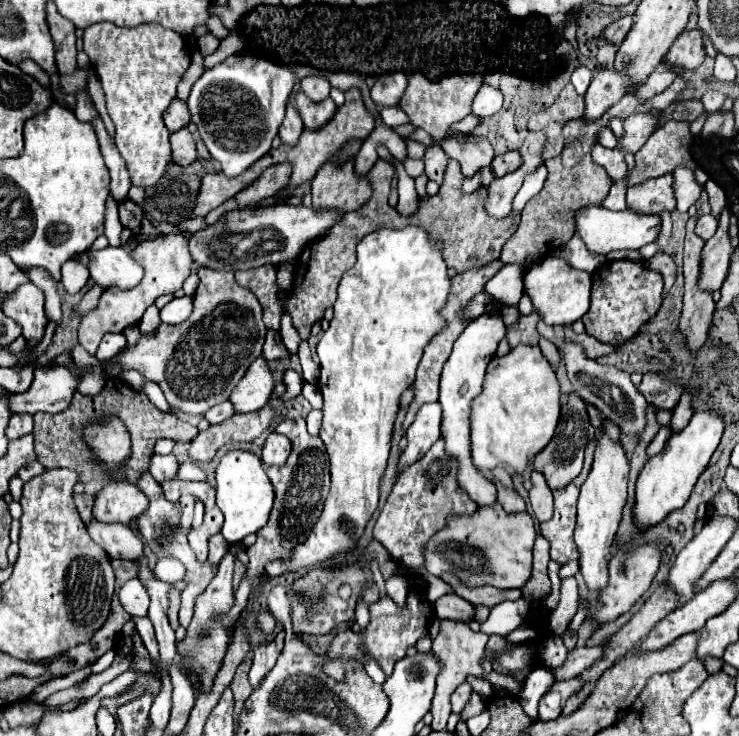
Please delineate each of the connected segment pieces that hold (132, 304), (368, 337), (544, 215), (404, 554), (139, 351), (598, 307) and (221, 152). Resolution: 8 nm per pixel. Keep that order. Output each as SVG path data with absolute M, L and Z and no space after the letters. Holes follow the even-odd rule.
M174 231L174 233L166 233L166 235L158 235L156 239L148 239L148 241L138 241L134 251L130 251L130 257L140 263L144 267L144 277L142 281L130 289L130 291L122 291L122 289L108 289L102 293L100 305L90 311L88 315L82 317L80 327L78 327L78 341L80 345L94 355L102 337L106 333L120 333L130 325L140 323L144 311L154 305L154 301L160 295L166 293L176 293L178 289L182 289L182 283L186 281L186 277L190 275L190 265L192 265L192 257L188 253L188 241L182 233Z
M420 227L404 229L380 229L370 233L358 243L358 261L348 273L344 273L338 285L338 299L334 303L334 317L330 329L318 343L320 357L320 379L318 387L324 397L324 421L320 439L326 445L330 457L332 485L324 501L324 511L316 525L310 529L304 543L298 543L290 561L274 561L264 565L266 577L276 577L286 571L312 569L318 563L328 561L336 553L352 549L354 541L360 539L364 527L378 507L378 483L386 469L392 429L398 415L400 395L416 379L416 367L422 359L426 343L444 327L440 307L444 305L450 289L450 277L440 253L440 243L430 243L428 233Z
M678 77L666 91L662 91L660 95L656 95L650 101L640 103L634 93L628 93L596 121L586 121L586 119L570 121L570 125L564 127L566 147L564 147L562 155L554 157L552 161L546 163L548 179L544 183L544 189L526 203L526 207L522 211L520 225L514 231L514 235L506 241L500 259L504 263L516 263L522 269L528 269L536 259L544 257L548 249L556 251L562 245L566 245L574 235L574 215L576 215L576 211L580 211L582 207L588 207L588 205L598 205L608 195L610 185L612 185L612 179L608 177L606 169L602 165L594 163L592 157L590 157L592 145L598 143L600 129L608 127L608 121L612 117L625 120L626 117L630 117L638 111L643 114L653 109L663 112L677 101L680 91L684 87L686 87L686 83ZM568 139L570 139L570 143L568 143Z
M438 439L420 461L400 473L374 525L374 539L380 541L392 553L392 557L396 557L396 561L406 565L408 569L424 567L422 549L428 543L428 537L432 537L436 529L444 527L444 521L450 513L468 515L478 509L476 501L472 501L470 495L458 485L456 473L458 461L446 453L444 439Z
M198 269L200 285L194 293L194 311L180 325L160 325L156 335L146 335L136 347L122 353L122 371L136 369L154 381L172 409L204 415L210 407L228 401L250 363L260 357L264 343L262 307L248 289L236 285L234 273Z
M606 261L592 273L590 309L582 317L586 333L602 343L622 345L634 337L644 323L648 323L662 305L662 287L658 273L648 273L644 265L632 261Z
M232 55L224 63L204 71L194 83L186 105L212 159L222 165L222 171L228 177L244 173L254 161L268 153L284 119L284 109L294 81L296 77L292 69L284 65L256 61L248 55Z

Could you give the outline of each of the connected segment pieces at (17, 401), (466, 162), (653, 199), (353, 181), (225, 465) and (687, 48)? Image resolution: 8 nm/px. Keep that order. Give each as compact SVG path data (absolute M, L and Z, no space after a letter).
M54 367L54 369L36 369L36 375L34 375L34 381L30 385L28 391L24 393L8 393L8 409L10 413L28 413L28 415L34 415L34 413L60 413L62 409L66 409L72 401L72 393L76 391L76 385L78 385L78 377L80 377L80 371L74 369L64 369L64 367Z
M468 135L466 141L444 139L442 151L460 163L464 177L474 177L480 169L488 167L494 159L494 149L490 141L478 135Z
M672 175L656 177L652 181L644 181L644 185L636 185L636 189L628 189L626 203L628 209L636 213L652 215L660 215L664 209L676 209L676 199L672 197Z
M330 163L322 165L312 181L312 207L316 211L336 209L346 215L348 211L360 209L368 197L372 195L372 187L368 179L358 179L354 175L354 163L346 163L344 167L334 167Z
M230 451L216 469L216 505L224 513L222 535L226 541L242 541L268 521L274 503L274 487L262 469L262 461L246 451Z
M700 29L694 31L682 31L672 47L668 49L664 61L670 65L678 65L684 69L696 69L702 65L706 57L704 49L704 35Z

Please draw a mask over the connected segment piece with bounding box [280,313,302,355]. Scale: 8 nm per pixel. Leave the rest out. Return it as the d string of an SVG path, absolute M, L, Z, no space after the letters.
M284 313L282 317L282 341L286 345L286 349L290 351L290 355L298 353L298 345L300 345L300 335L296 333L296 329L292 329L292 321L288 321L288 313Z

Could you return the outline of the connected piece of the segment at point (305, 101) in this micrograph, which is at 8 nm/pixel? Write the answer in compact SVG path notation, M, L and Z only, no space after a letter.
M302 91L296 95L296 109L302 115L306 129L320 129L336 113L336 105L330 97L320 103L312 103Z

